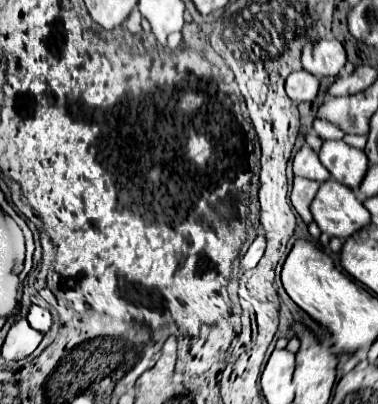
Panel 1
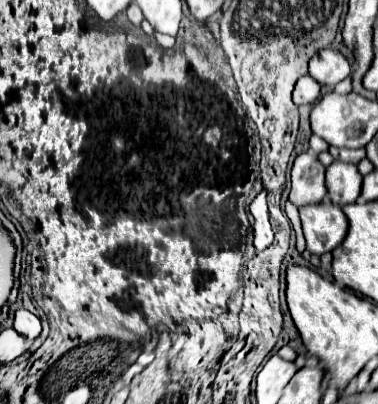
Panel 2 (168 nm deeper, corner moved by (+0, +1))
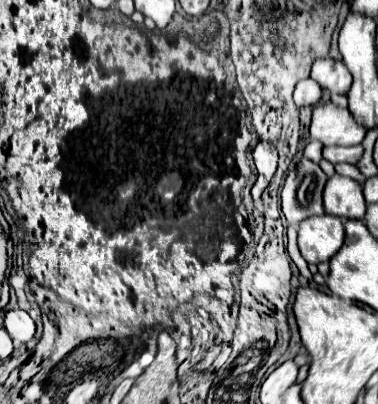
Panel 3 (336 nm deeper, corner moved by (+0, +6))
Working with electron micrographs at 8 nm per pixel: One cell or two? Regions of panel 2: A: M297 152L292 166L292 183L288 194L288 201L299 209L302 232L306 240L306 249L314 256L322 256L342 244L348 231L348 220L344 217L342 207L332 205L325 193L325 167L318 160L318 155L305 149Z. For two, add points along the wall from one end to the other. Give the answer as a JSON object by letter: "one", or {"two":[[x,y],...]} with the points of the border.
{"A":{"two":[[326,197],[319,204],[308,204],[299,209]]}}

